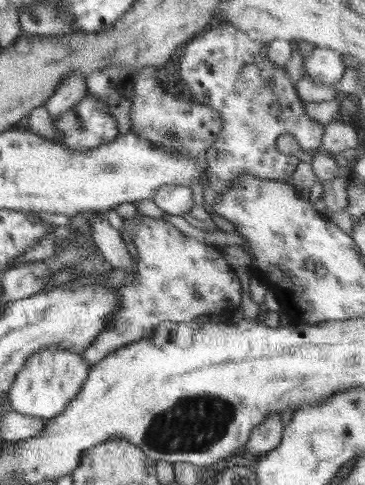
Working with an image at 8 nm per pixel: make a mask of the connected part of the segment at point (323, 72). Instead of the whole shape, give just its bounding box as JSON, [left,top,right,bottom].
[303,46,347,88]

